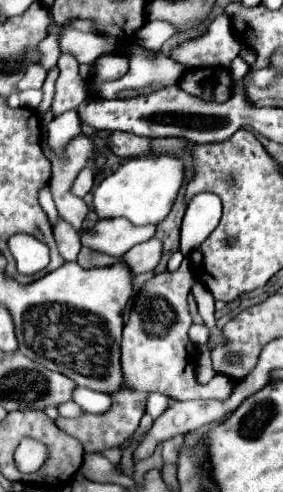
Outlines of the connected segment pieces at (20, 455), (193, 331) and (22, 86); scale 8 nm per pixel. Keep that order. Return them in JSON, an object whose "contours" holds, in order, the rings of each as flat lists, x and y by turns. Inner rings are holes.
{"contours":[[[23,438,17,452,15,452,15,464,19,472,33,473,36,472,48,457,46,446,31,438]],[[193,324,189,328,189,338,195,342,195,344,205,344,209,340,209,328,205,324]],[[31,64,25,68,23,78,19,80,19,90,29,90,29,88,41,88,45,82,45,70,41,64]]]}

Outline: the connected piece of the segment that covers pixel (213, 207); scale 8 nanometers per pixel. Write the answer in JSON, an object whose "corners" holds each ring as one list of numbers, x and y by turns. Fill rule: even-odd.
{"corners":[[201,192,195,194,187,206,183,226,181,226,181,252,187,256,191,250,199,248,203,240,215,230,221,218,221,200,217,194]]}

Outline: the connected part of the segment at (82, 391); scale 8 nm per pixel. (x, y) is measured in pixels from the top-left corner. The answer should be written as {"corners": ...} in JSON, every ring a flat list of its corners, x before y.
{"corners":[[75,388,75,394,73,394,73,400,85,410,85,412,91,412,91,414,103,414,111,408,113,400,109,394,103,394,103,392,95,392,95,390,89,390,89,388]]}

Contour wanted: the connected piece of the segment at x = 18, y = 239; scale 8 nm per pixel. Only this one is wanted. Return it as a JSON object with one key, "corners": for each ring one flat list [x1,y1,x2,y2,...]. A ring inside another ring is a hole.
{"corners":[[29,234,13,236,9,248,21,274,35,274,49,264,49,248]]}

